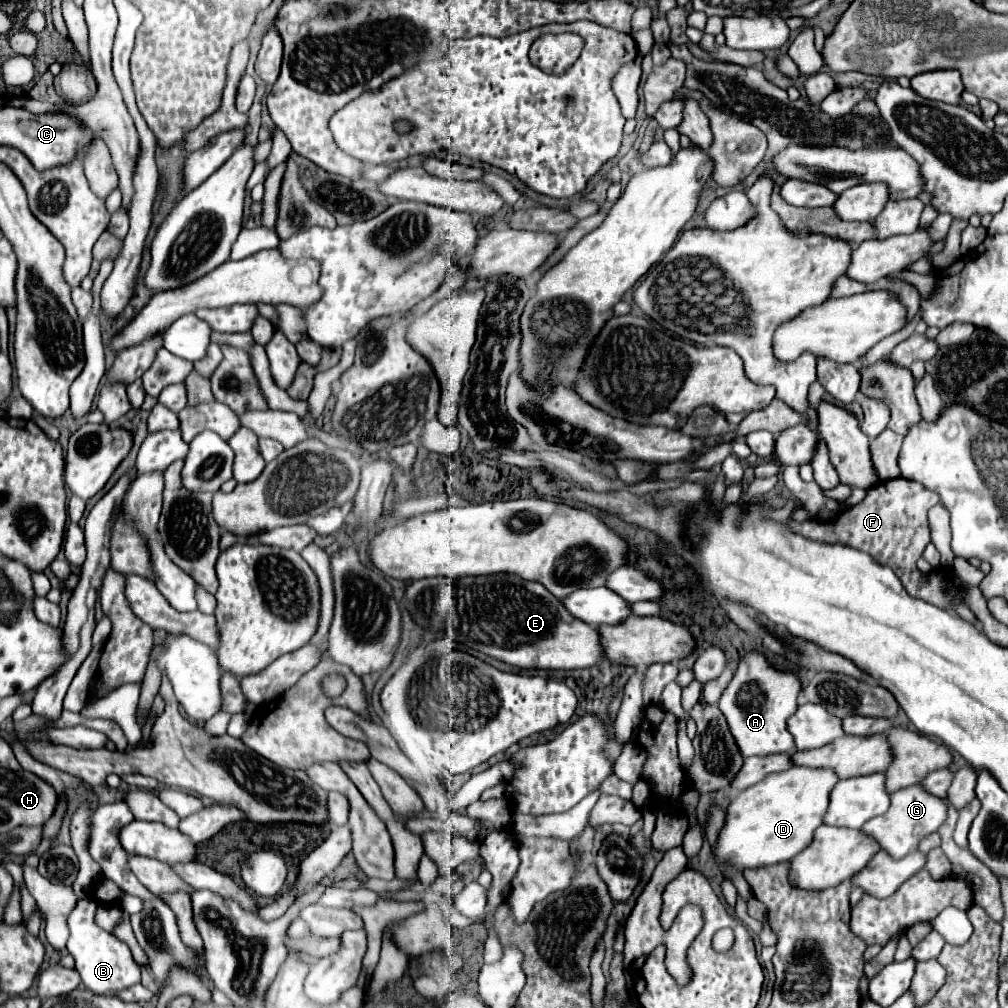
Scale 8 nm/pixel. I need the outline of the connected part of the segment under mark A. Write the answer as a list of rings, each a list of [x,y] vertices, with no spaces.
[[[752,650],[740,660],[734,678],[718,702],[718,708],[726,716],[744,756],[794,752],[794,740],[786,728],[786,720],[798,710],[796,698],[800,690],[800,678],[794,672],[776,670],[762,652]]]

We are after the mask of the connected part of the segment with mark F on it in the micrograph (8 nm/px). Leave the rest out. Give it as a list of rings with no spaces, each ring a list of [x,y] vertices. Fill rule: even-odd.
[[[894,478],[890,482],[878,482],[874,488],[868,490],[868,496],[864,502],[844,510],[836,520],[832,522],[790,522],[792,530],[798,530],[800,534],[806,534],[808,538],[820,538],[822,542],[830,544],[848,544],[850,548],[862,550],[870,554],[878,564],[888,566],[894,570],[894,574],[900,578],[902,586],[908,594],[914,598],[922,598],[934,606],[946,608],[944,598],[954,598],[954,602],[960,602],[958,592],[952,590],[952,586],[946,586],[942,578],[926,576],[916,568],[916,560],[922,556],[926,544],[930,542],[930,530],[928,530],[928,518],[926,512],[938,504],[938,494],[922,486],[920,482],[906,480],[906,478]]]

